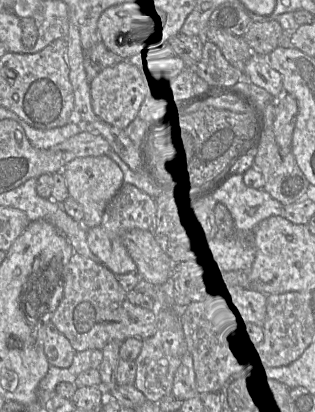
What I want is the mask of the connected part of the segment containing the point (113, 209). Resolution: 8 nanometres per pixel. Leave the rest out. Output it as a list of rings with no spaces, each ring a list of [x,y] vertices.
[[[122,184],[119,191],[107,204],[101,224],[87,229],[87,244],[100,263],[115,275],[137,272],[137,266],[122,242],[122,236],[131,230],[149,230],[153,232],[157,206],[154,198],[130,184]]]

